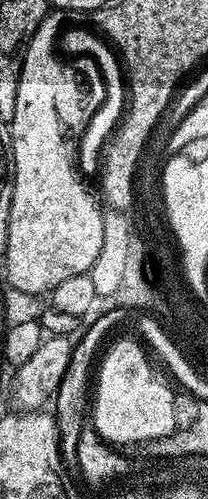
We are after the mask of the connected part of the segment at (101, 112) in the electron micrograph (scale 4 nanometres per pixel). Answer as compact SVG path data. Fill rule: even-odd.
M67 26L58 38L59 50L69 56L87 56L95 61L103 75L105 82L105 101L95 111L93 117L89 119L87 127L78 142L77 164L81 174L90 177L90 174L99 172L102 152L107 144L108 138L112 135L119 124L126 107L126 85L124 73L111 46L102 40L95 32L88 32L80 27ZM93 33L93 34L92 34Z

